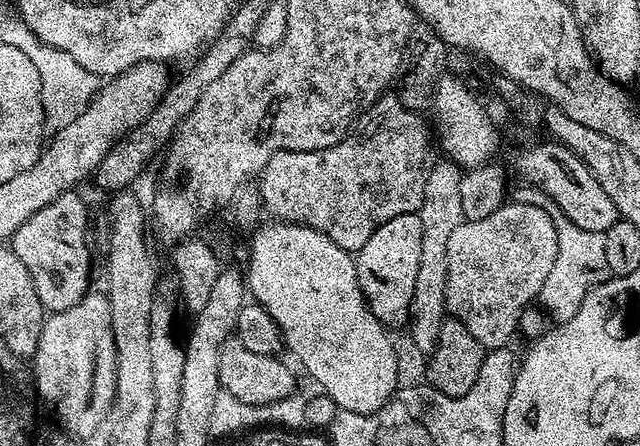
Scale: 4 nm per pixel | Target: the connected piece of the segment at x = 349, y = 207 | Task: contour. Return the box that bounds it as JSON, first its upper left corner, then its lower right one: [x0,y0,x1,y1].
[260,93,436,253]

